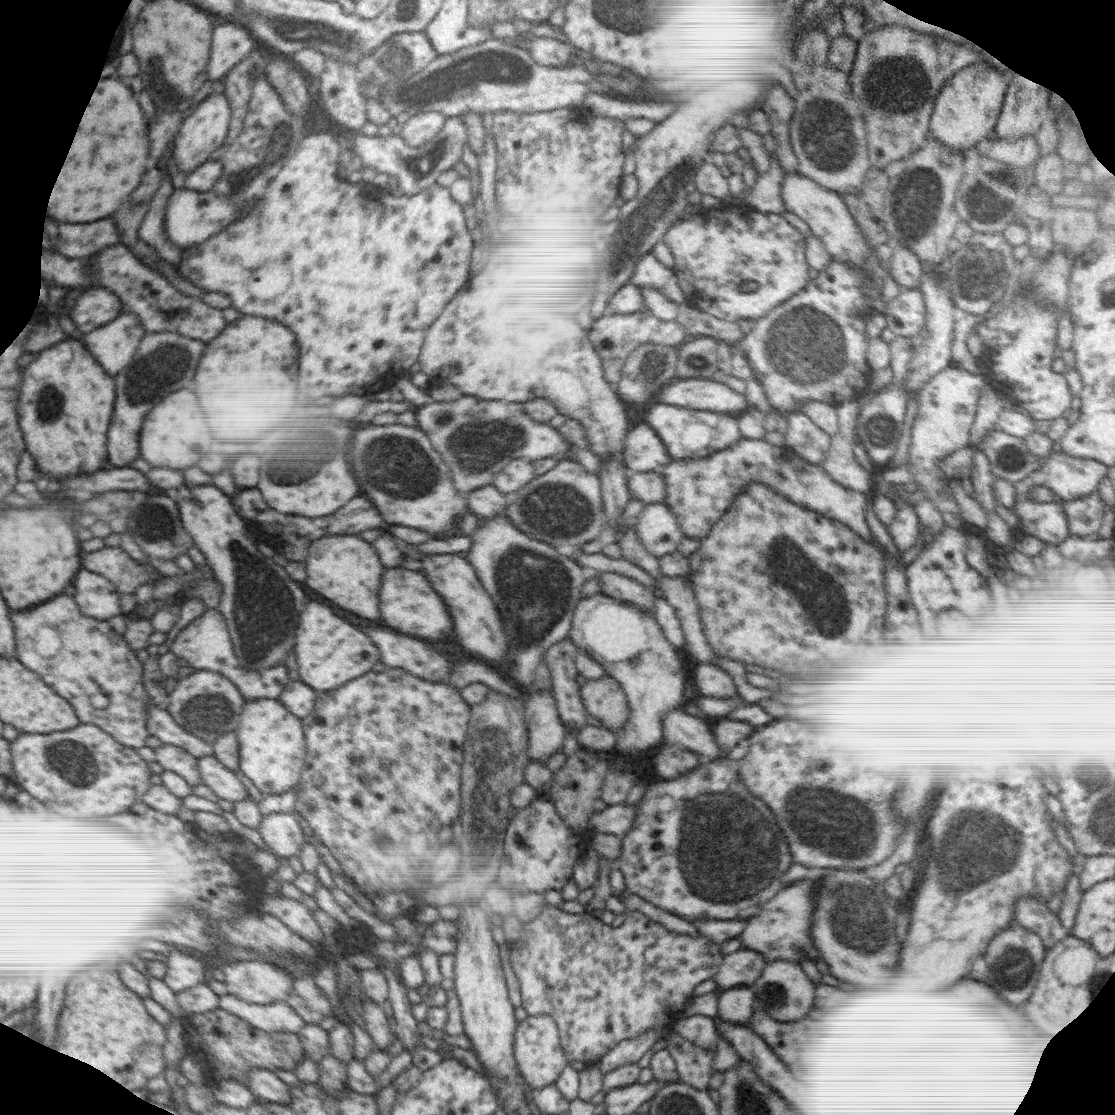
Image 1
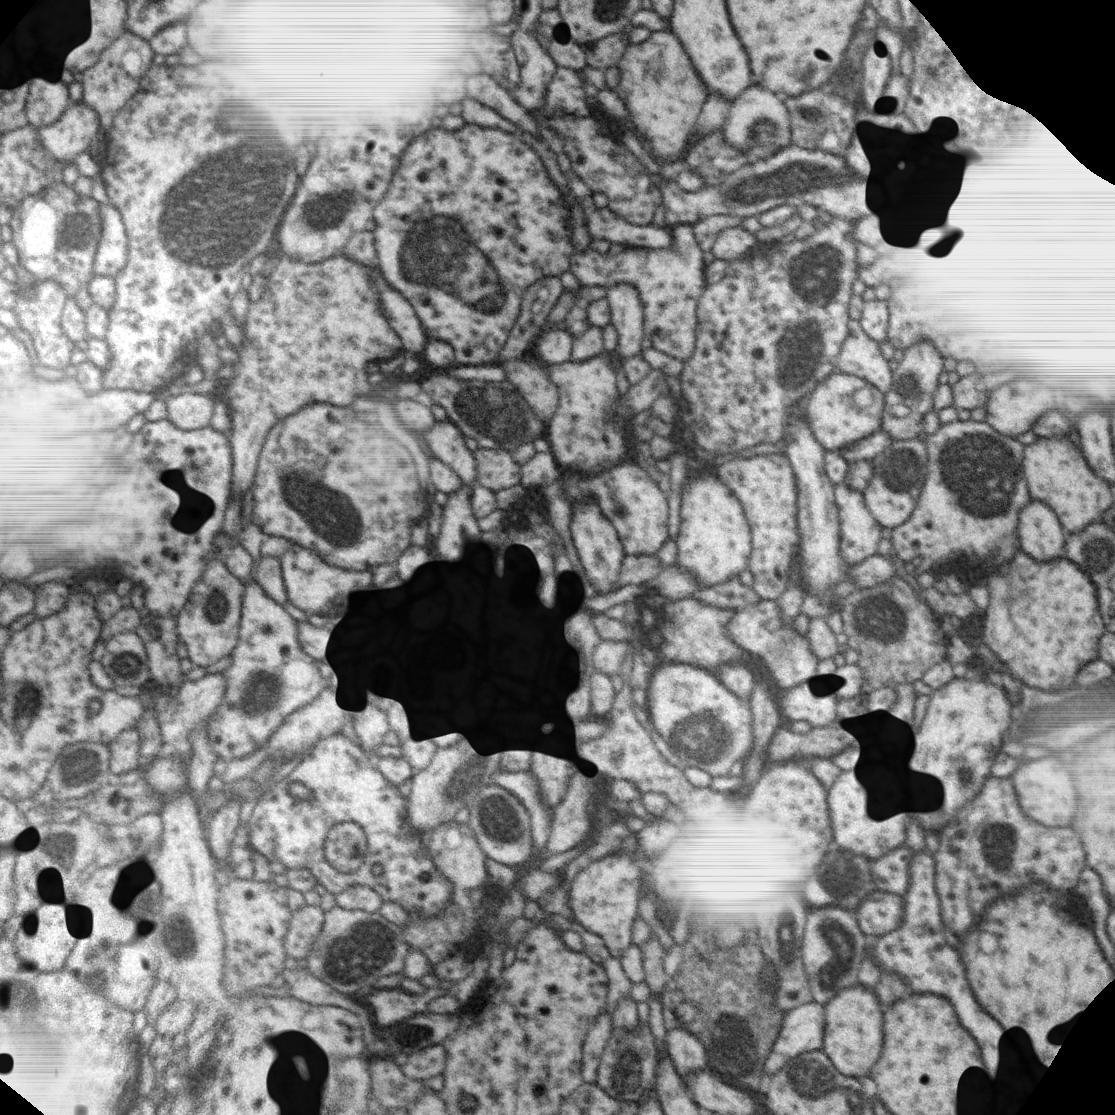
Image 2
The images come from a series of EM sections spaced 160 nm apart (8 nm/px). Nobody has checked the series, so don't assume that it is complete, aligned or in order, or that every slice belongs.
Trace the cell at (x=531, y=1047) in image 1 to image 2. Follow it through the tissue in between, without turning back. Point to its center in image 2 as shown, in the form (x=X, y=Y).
(x=663, y=95)

